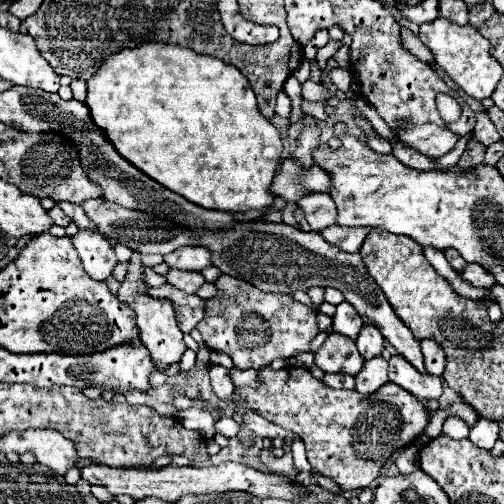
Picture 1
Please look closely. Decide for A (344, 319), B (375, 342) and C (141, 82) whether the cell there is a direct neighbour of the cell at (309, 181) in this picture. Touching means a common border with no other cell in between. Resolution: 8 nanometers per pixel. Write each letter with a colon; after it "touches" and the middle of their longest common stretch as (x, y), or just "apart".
A: apart
B: apart
C: touches (271, 188)

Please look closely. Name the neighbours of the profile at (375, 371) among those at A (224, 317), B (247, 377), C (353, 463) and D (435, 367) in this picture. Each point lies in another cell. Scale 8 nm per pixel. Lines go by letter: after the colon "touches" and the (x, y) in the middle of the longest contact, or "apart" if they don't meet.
A: apart
B: apart
C: touches (373, 391)
D: apart

